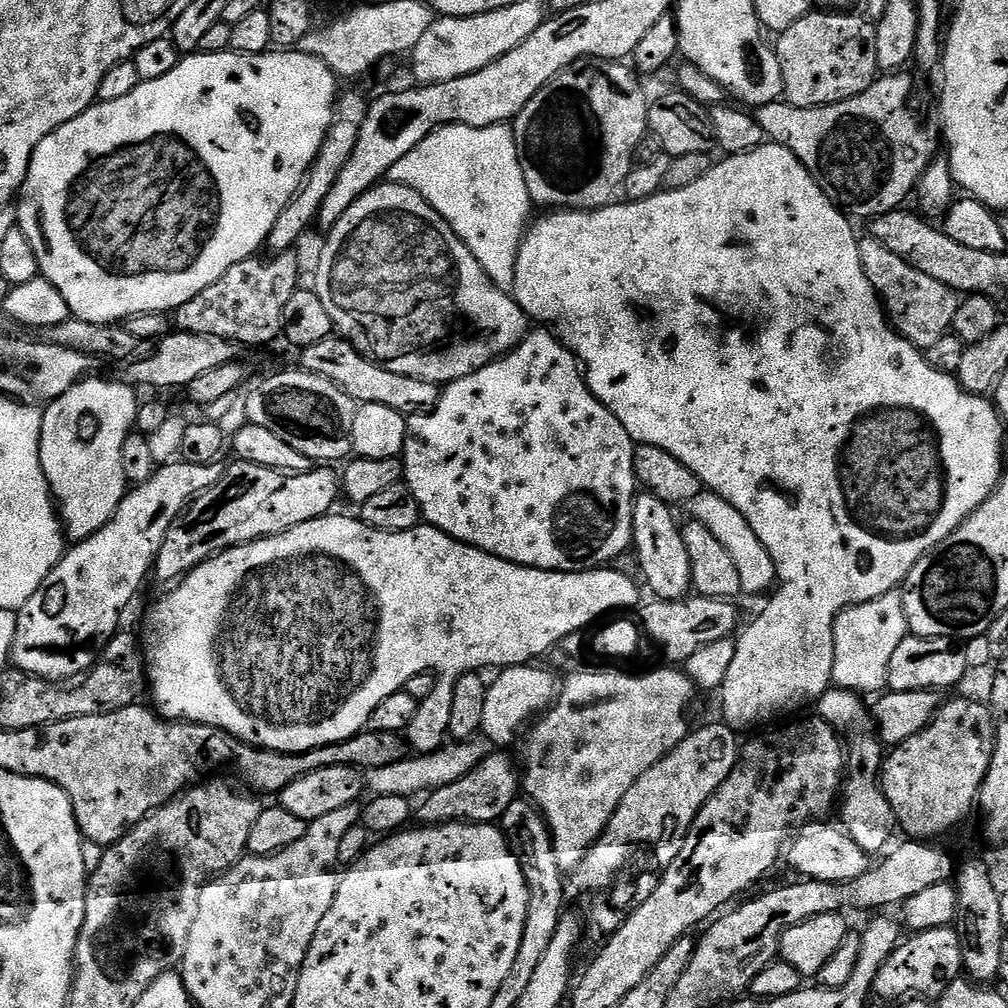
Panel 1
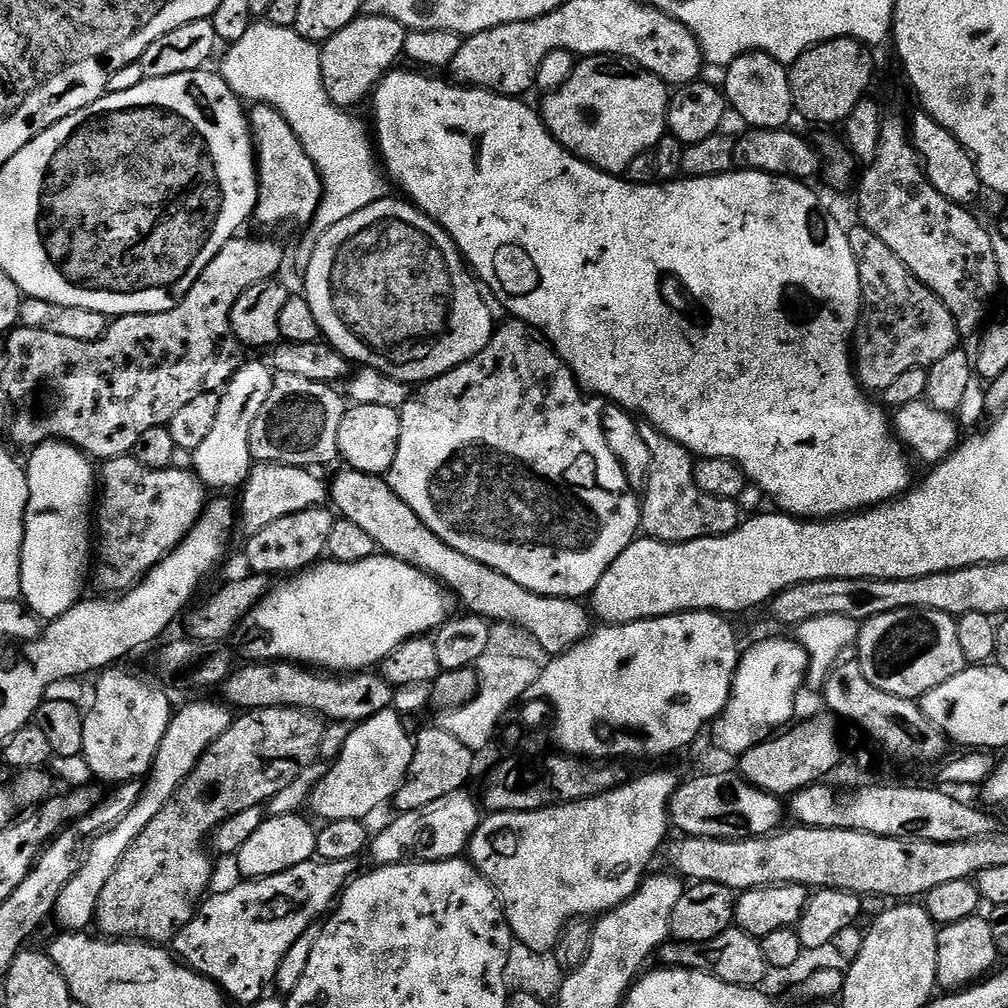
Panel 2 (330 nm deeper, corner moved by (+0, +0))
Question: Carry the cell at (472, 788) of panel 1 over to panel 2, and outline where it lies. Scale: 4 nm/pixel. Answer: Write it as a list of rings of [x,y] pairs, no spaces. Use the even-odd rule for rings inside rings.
[[[313,858],[282,874],[274,874],[261,880],[241,879],[241,884],[226,889],[213,900],[205,899],[197,907],[189,924],[171,941],[171,951],[199,976],[207,976],[215,982],[233,1005],[255,1006],[273,987],[276,971],[278,966],[282,966],[286,950],[290,950],[290,946],[294,946],[294,942],[298,942],[298,938],[302,938],[302,934],[306,934],[306,930],[317,923],[316,919],[320,915],[323,917],[337,903],[346,885],[357,875],[356,866],[356,860],[330,862]]]

